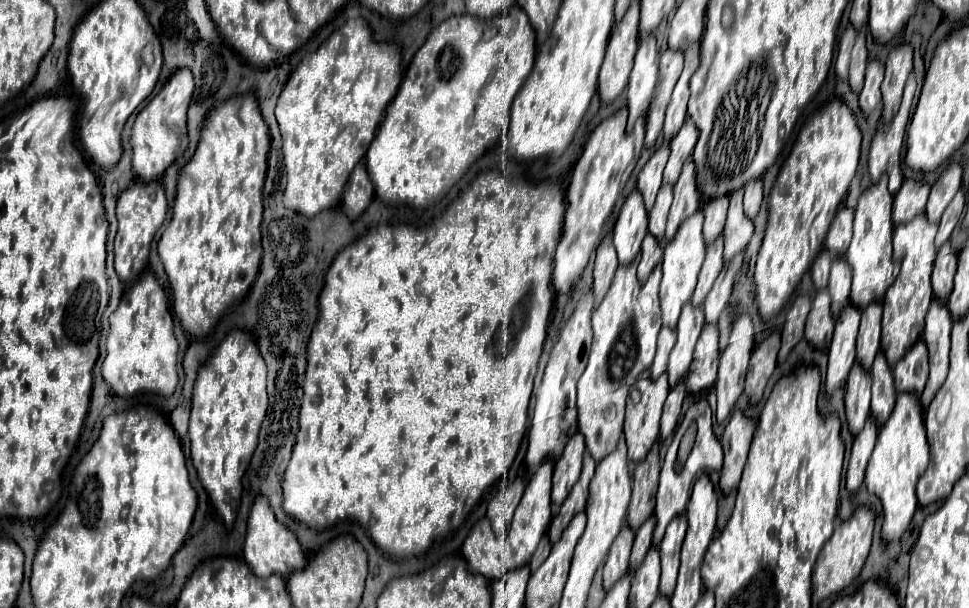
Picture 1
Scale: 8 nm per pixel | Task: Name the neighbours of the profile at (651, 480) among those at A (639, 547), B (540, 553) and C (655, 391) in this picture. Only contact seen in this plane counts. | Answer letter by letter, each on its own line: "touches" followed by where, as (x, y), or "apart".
A: touches (644, 522)
B: apart
C: touches (646, 455)

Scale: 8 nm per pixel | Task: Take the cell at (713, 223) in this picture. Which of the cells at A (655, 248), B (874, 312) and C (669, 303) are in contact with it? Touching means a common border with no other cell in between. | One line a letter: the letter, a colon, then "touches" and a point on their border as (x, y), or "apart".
A: apart
B: apart
C: touches (702, 227)

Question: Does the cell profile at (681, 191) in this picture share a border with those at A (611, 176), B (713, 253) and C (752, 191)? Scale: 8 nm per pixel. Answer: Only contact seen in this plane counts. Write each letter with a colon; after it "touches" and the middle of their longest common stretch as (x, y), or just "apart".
A: apart
B: apart
C: apart

